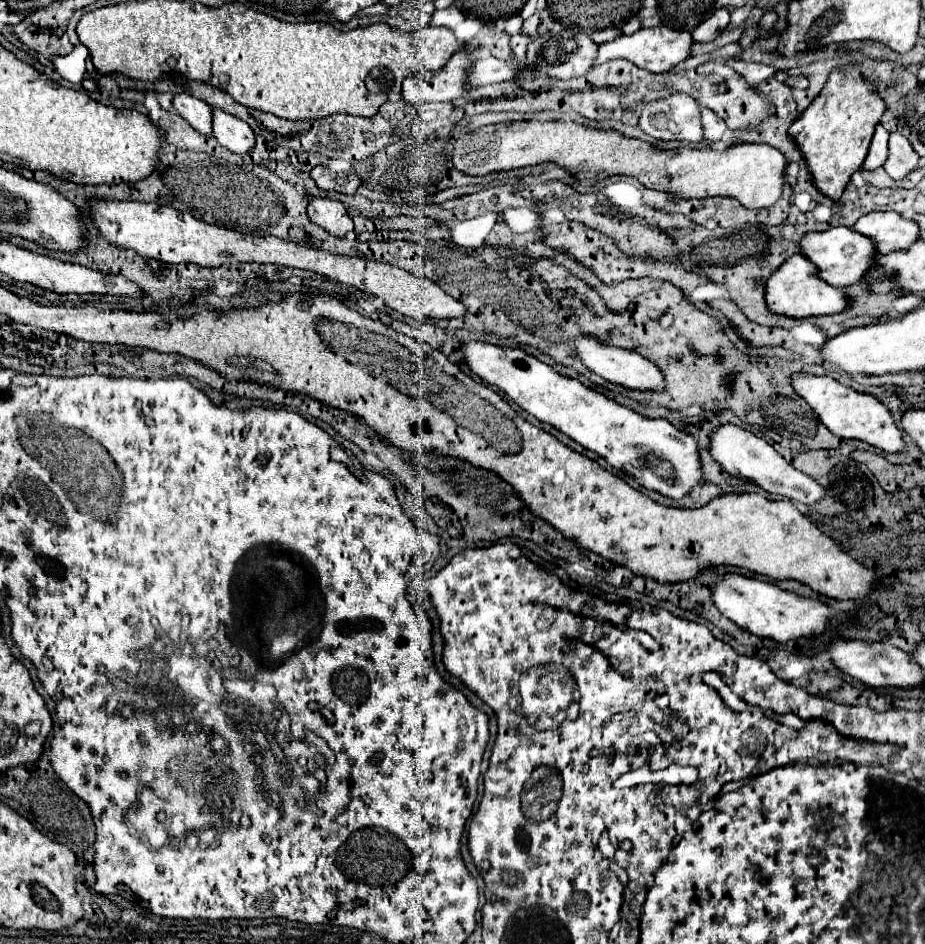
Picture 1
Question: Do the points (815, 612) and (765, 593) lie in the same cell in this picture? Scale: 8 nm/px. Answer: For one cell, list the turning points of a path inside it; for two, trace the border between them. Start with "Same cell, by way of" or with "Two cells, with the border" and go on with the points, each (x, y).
Same cell, by way of (788, 610)

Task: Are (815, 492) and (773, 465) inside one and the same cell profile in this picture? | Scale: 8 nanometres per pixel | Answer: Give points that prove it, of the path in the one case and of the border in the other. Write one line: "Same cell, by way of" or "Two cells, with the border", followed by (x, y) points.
Same cell, by way of (793, 479)

